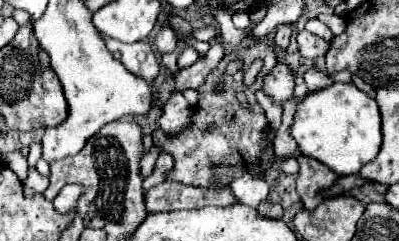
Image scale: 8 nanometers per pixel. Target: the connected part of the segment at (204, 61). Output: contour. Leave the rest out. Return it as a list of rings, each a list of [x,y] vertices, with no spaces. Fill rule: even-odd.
[[[213,42],[207,56],[199,56],[197,62],[185,70],[181,70],[175,78],[167,78],[165,84],[159,88],[159,98],[157,104],[163,106],[171,94],[173,88],[183,90],[183,88],[197,88],[203,84],[205,76],[219,64],[219,60],[223,58],[223,44]]]

